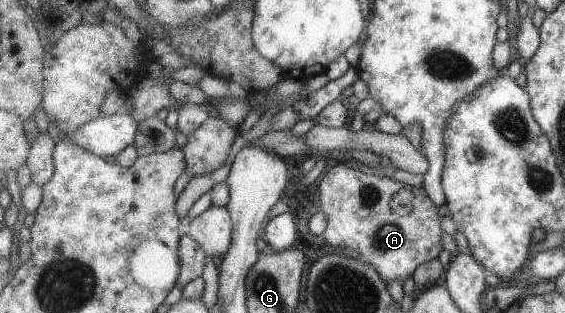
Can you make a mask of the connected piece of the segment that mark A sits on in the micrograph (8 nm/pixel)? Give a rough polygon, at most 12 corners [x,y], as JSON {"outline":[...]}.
{"outline":[[339,162],[318,192],[333,248],[405,282],[445,248],[425,188]]}

